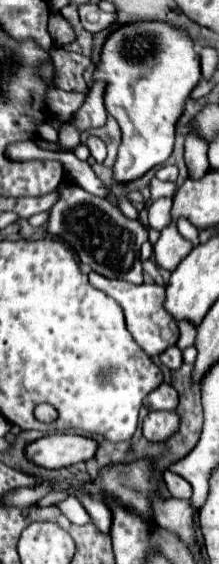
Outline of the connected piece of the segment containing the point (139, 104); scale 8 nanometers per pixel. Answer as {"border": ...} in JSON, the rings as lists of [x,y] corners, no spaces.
{"border":[[[138,21],[118,25],[102,45],[100,61],[94,69],[94,81],[104,81],[106,111],[118,121],[122,129],[122,145],[114,163],[114,179],[132,181],[142,177],[148,169],[164,163],[174,147],[174,125],[190,99],[192,89],[200,81],[200,55],[194,51],[194,41],[186,29],[164,25],[164,21]]]}

